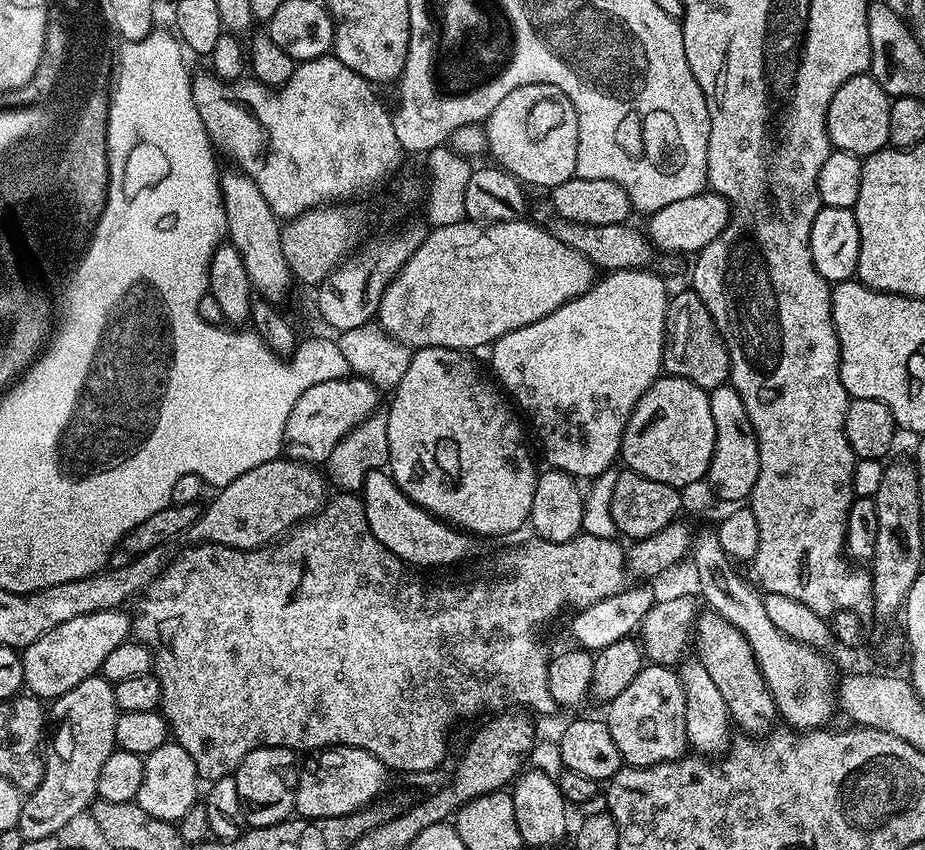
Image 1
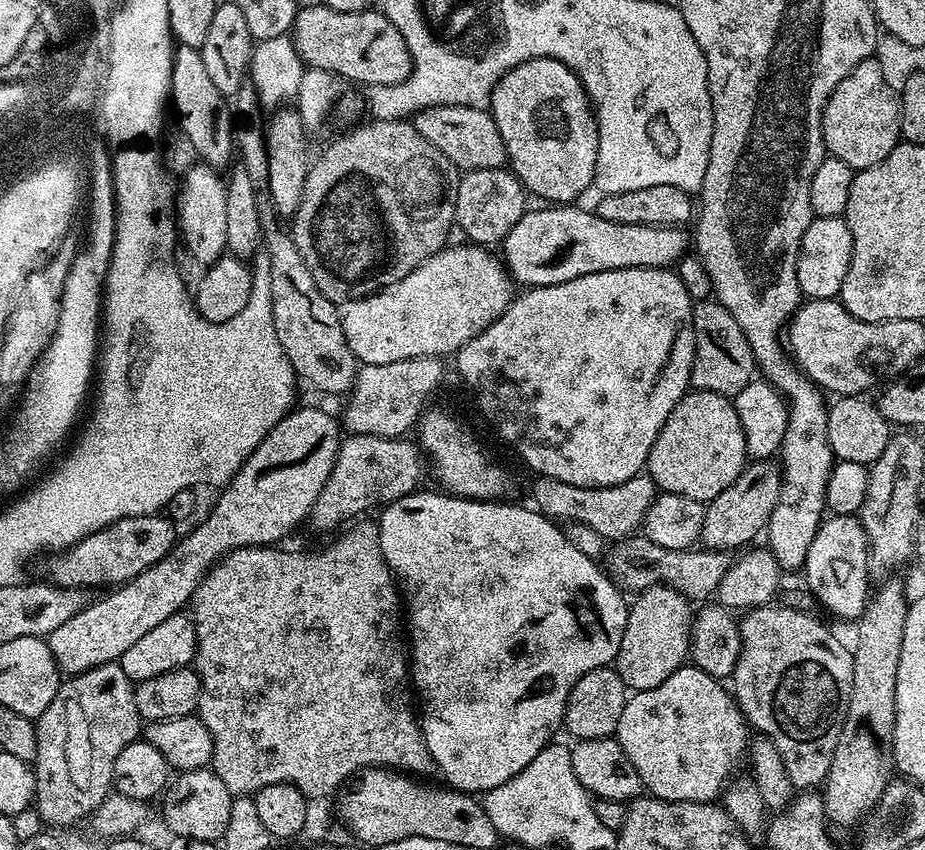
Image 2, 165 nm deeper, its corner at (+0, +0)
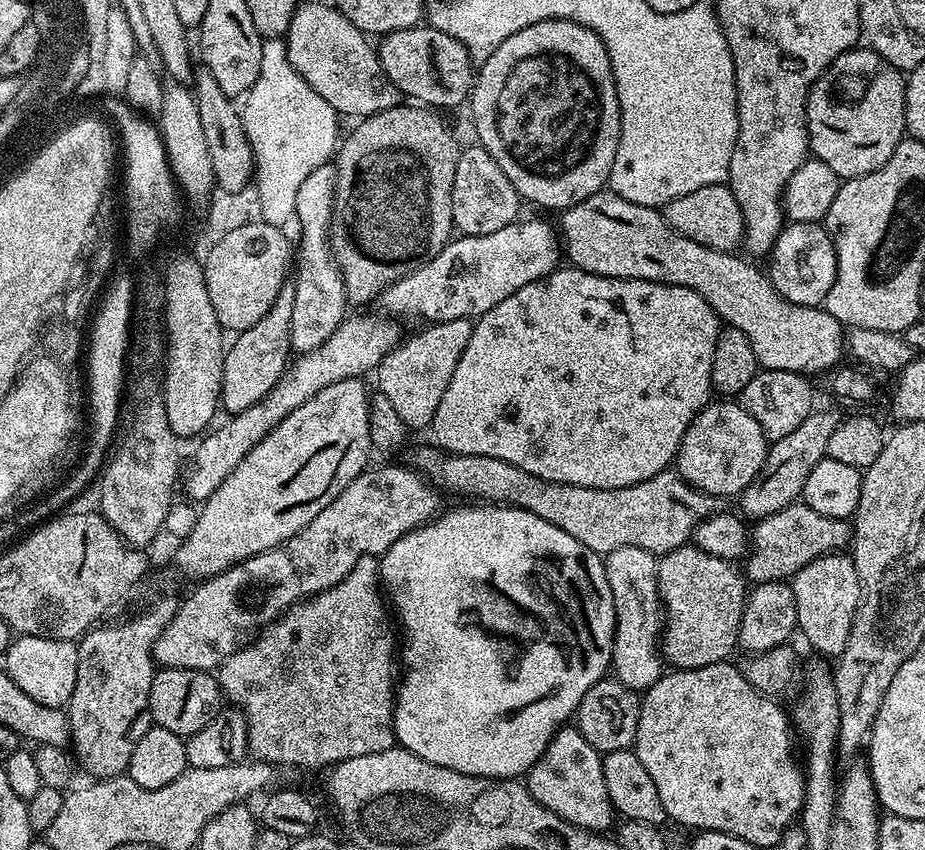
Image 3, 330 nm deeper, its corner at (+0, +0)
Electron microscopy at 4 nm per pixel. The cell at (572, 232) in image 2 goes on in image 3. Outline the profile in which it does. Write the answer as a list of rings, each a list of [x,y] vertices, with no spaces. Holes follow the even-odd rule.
[[[517,219],[515,223],[485,236],[453,238],[433,260],[395,280],[378,297],[378,304],[397,321],[420,320],[440,324],[444,320],[478,318],[502,298],[510,298],[522,286],[555,272],[562,260],[558,232],[544,220]]]

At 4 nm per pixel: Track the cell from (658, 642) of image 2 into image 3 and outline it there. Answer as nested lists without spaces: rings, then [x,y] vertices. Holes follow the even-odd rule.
[[[689,542],[680,548],[675,548],[669,552],[663,553],[659,557],[656,566],[656,585],[660,591],[660,602],[662,605],[662,656],[665,661],[668,660],[673,669],[682,668],[701,668],[702,666],[710,666],[711,664],[723,664],[729,659],[728,656],[732,651],[737,651],[738,641],[740,639],[740,623],[742,622],[742,614],[744,613],[744,601],[748,599],[749,589],[746,585],[745,577],[742,575],[741,569],[735,563],[723,560],[722,558],[714,558],[714,554],[706,554],[706,550],[696,547],[695,544]]]

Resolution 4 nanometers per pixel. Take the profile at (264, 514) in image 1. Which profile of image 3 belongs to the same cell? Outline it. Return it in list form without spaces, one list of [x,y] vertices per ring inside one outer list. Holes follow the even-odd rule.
[[[435,446],[417,450],[414,468],[437,489],[445,493],[448,491],[456,496],[473,496],[473,501],[491,502],[497,506],[525,508],[527,512],[538,514],[538,518],[546,518],[546,522],[558,526],[558,530],[566,530],[566,534],[570,534],[570,538],[578,538],[582,546],[601,554],[613,552],[622,546],[638,546],[653,554],[663,554],[680,548],[691,541],[696,525],[718,508],[717,497],[699,492],[694,485],[685,482],[672,470],[659,472],[654,474],[654,478],[646,478],[646,482],[638,482],[634,486],[625,488],[583,488],[573,484],[543,480],[526,470],[518,470],[518,466],[510,466],[510,462],[502,462],[498,458],[454,454],[441,451]]]

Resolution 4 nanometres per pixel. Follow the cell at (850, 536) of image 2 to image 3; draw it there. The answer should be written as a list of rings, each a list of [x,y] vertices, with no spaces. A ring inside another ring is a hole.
[[[837,550],[822,558],[814,558],[791,581],[794,602],[796,603],[796,626],[799,635],[808,639],[808,644],[824,656],[839,658],[846,650],[856,612],[860,608],[862,589],[858,570],[851,555]]]

